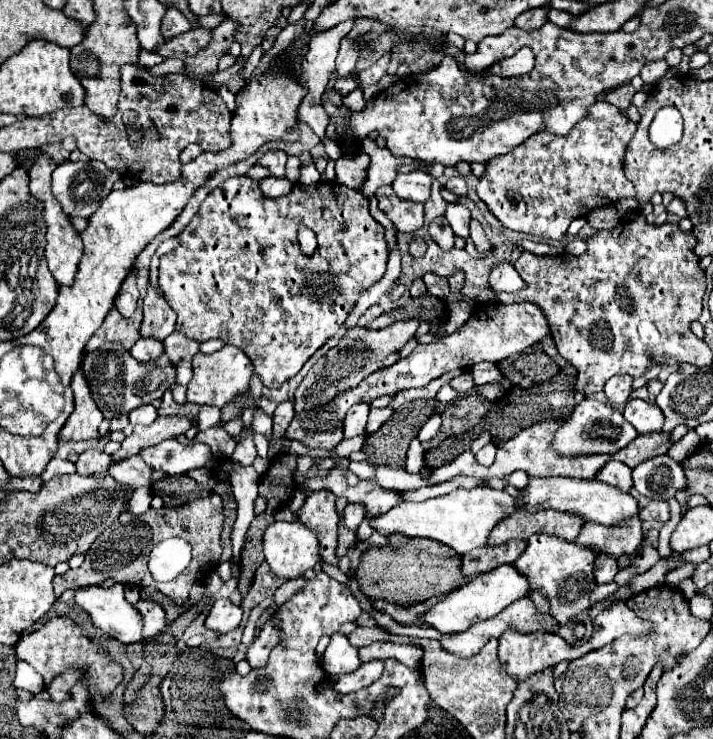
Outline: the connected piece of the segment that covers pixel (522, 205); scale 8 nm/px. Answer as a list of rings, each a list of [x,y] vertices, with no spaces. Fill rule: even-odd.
[[[598,101],[590,107],[588,115],[574,125],[570,135],[556,137],[554,133],[540,131],[528,137],[528,141],[518,145],[512,153],[488,161],[476,193],[504,227],[560,241],[574,219],[586,217],[596,207],[616,205],[616,201],[624,197],[635,196],[632,181],[624,177],[624,149],[632,139],[632,133],[636,133],[636,123],[626,117],[626,111],[606,101]]]

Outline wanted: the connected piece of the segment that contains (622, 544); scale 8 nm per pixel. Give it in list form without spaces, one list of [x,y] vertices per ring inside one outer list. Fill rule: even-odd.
[[[630,519],[620,527],[606,527],[600,523],[586,523],[576,539],[580,545],[592,545],[598,553],[610,553],[620,557],[622,553],[636,553],[642,543],[642,529],[640,519]]]

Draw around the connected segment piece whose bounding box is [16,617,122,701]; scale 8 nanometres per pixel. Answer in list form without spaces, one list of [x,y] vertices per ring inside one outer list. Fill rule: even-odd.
[[[70,617],[50,619],[34,633],[22,635],[22,639],[16,643],[16,657],[22,661],[28,661],[44,677],[44,685],[50,691],[54,701],[62,701],[68,689],[80,677],[86,677],[92,701],[96,701],[98,693],[100,695],[112,693],[112,689],[122,681],[122,667],[110,661],[100,651],[102,649],[96,643],[92,643],[88,637],[82,635],[80,627]]]

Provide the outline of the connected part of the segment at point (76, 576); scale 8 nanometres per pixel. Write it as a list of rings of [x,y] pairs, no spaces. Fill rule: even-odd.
[[[216,493],[206,497],[198,497],[178,507],[162,507],[162,509],[148,509],[142,515],[134,515],[132,511],[122,511],[114,525],[110,525],[94,545],[90,545],[84,563],[78,569],[70,569],[64,575],[54,577],[54,593],[60,597],[66,589],[76,589],[82,585],[98,585],[104,579],[114,579],[122,585],[140,585],[140,587],[156,587],[164,595],[176,601],[178,605],[184,604],[190,597],[191,585],[212,573],[218,565],[222,555],[220,547],[220,531],[222,531],[222,499]],[[166,537],[182,537],[192,545],[192,563],[172,581],[156,583],[148,569],[150,551]]]

